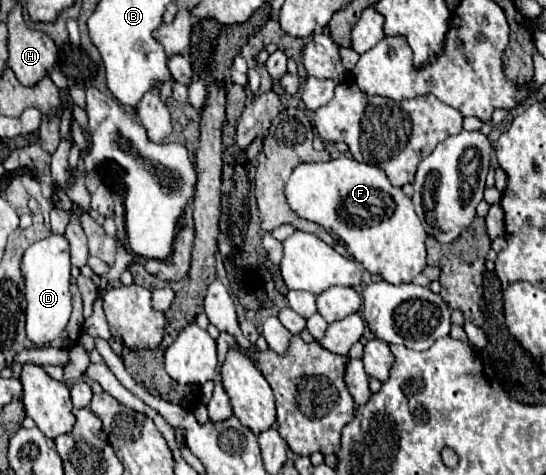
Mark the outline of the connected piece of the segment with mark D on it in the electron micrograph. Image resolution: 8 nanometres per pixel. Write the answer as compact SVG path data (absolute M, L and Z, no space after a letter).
M51 232L45 240L35 242L23 254L21 270L25 274L25 298L27 298L27 336L35 346L47 346L65 328L71 316L71 258L69 242L63 234Z

